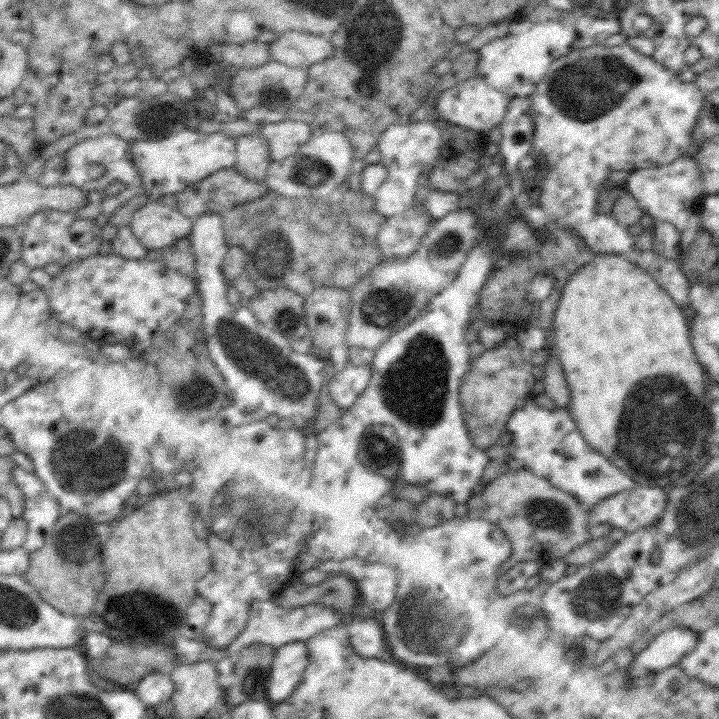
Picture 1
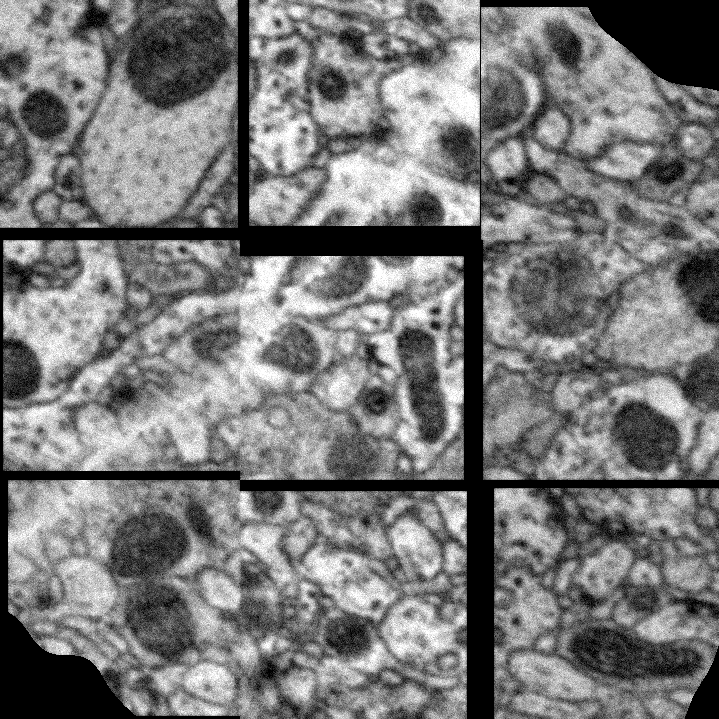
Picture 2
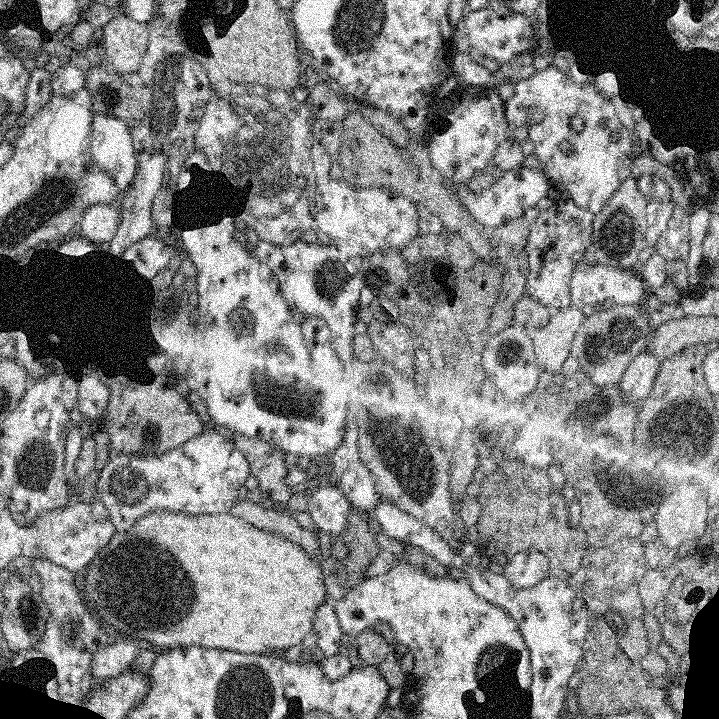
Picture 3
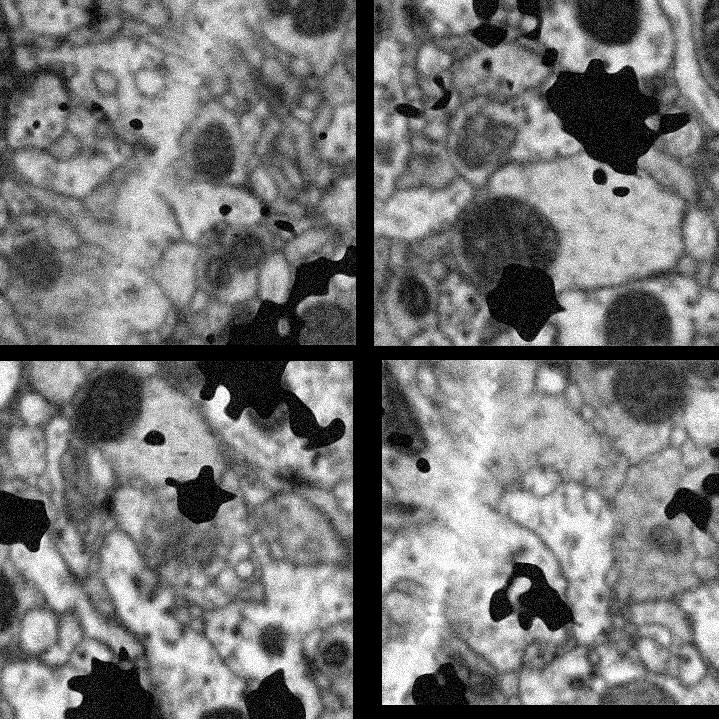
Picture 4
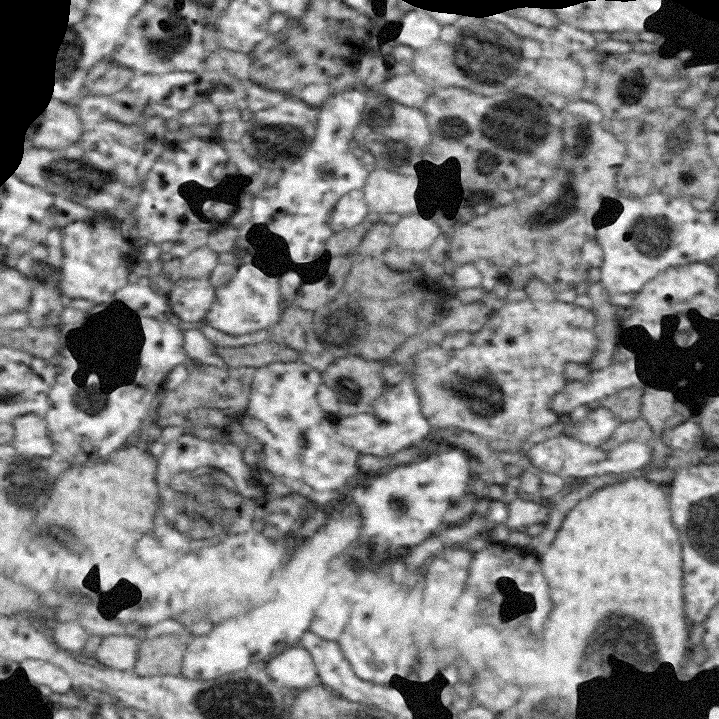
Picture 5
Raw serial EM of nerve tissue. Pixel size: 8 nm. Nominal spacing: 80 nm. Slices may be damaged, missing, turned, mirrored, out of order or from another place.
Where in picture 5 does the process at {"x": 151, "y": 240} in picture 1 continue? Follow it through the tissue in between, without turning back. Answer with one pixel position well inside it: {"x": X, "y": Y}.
{"x": 250, "y": 302}

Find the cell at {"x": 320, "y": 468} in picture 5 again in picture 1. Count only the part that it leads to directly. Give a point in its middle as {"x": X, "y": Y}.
{"x": 264, "y": 376}

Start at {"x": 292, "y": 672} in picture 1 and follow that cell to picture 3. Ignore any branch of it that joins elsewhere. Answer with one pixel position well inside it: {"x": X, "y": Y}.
{"x": 111, "y": 139}

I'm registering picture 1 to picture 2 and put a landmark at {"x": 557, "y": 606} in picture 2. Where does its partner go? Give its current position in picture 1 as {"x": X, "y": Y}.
{"x": 38, "y": 263}

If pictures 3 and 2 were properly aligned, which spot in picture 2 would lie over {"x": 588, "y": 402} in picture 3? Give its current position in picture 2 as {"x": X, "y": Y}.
{"x": 218, "y": 547}

